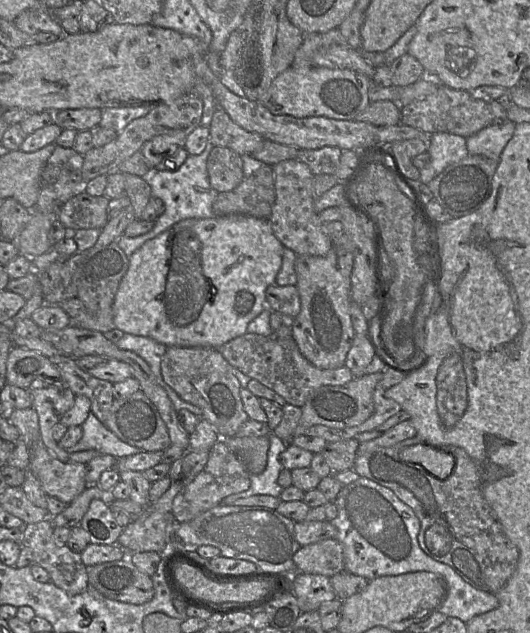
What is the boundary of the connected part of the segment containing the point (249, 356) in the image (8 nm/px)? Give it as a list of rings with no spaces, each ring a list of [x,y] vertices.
[[[246,332],[225,343],[219,350],[232,367],[275,391],[286,403],[297,407],[303,406],[310,394],[319,387],[344,385],[354,378],[345,365],[334,369],[314,366],[301,354],[292,337],[273,340],[268,336]]]

